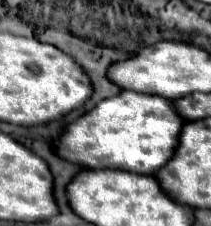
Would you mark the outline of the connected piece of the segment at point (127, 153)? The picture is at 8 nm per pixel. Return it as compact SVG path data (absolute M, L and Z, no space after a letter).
M122 91L114 99L98 103L92 111L70 123L58 137L56 151L60 157L90 169L124 169L132 173L158 173L174 157L184 125L186 119L178 113L172 99L160 95L146 95L138 91Z

